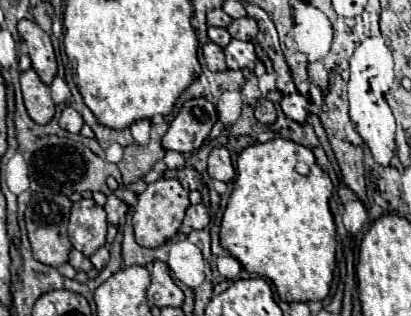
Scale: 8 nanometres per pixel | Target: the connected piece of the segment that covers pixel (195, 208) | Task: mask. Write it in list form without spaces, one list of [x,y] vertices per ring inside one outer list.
[[[199,203],[199,205],[191,205],[191,207],[187,209],[187,213],[185,213],[183,223],[189,225],[191,229],[203,229],[203,227],[207,227],[207,223],[209,223],[209,213],[207,213],[205,205],[201,205],[201,203]]]

